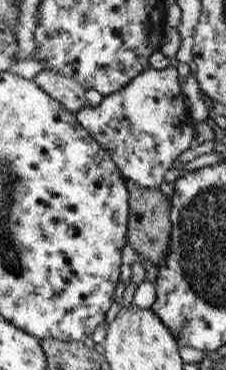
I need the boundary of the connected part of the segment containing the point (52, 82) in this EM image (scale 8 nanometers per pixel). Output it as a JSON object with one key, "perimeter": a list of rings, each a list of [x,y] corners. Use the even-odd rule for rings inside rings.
{"perimeter":[[[42,70],[33,79],[43,88],[53,99],[60,100],[71,112],[78,112],[87,105],[85,92],[87,89],[73,77],[65,77],[61,73]]]}

